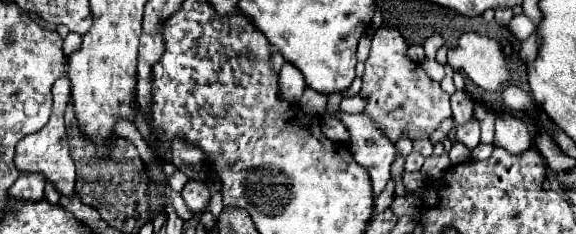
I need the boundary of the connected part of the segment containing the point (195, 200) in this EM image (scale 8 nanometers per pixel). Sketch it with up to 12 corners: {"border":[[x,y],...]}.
{"border":[[189,181],[183,187],[185,205],[195,215],[211,197],[208,185]]}

